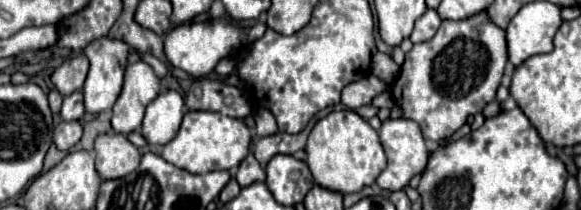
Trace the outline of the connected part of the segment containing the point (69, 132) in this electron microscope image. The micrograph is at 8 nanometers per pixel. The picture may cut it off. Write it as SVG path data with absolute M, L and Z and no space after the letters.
M61 121L55 127L53 143L57 145L57 149L69 151L81 139L81 133L83 133L83 127L79 125L79 121Z

